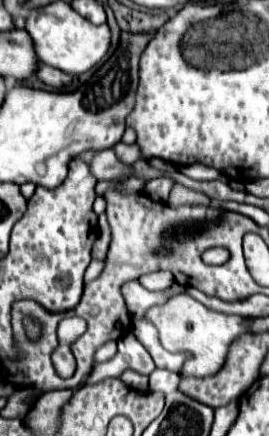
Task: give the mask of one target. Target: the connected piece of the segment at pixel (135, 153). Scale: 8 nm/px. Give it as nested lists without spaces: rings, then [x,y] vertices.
[[[119,142],[113,150],[115,150],[115,154],[117,154],[123,162],[127,162],[127,164],[133,164],[133,162],[137,162],[137,160],[143,158],[141,148],[139,148],[137,144],[125,144],[125,142]]]

